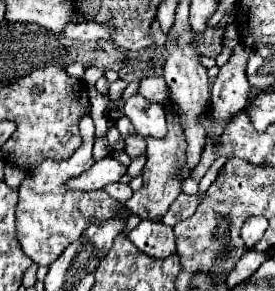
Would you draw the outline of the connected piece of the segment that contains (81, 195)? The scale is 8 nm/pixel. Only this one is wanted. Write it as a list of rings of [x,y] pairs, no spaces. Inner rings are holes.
[[[83,115],[79,121],[83,145],[65,161],[45,161],[35,171],[26,175],[23,185],[18,187],[18,203],[16,209],[16,233],[19,233],[19,243],[23,251],[37,263],[37,265],[51,265],[63,249],[75,241],[83,231],[91,217],[97,221],[109,217],[113,209],[119,209],[121,203],[113,201],[105,191],[67,191],[63,183],[69,177],[77,177],[93,165],[91,149],[95,143],[95,125],[91,115]],[[37,189],[37,191],[31,191]],[[47,189],[47,195],[45,195]]]

